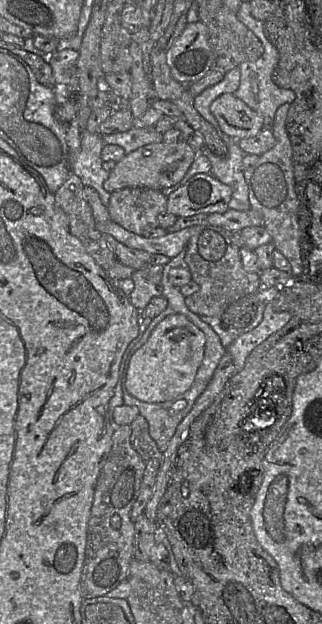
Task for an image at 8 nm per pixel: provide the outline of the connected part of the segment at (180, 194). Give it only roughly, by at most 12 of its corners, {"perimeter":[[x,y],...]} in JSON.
{"perimeter":[[196,174],[168,196],[177,217],[225,213],[232,189]]}

